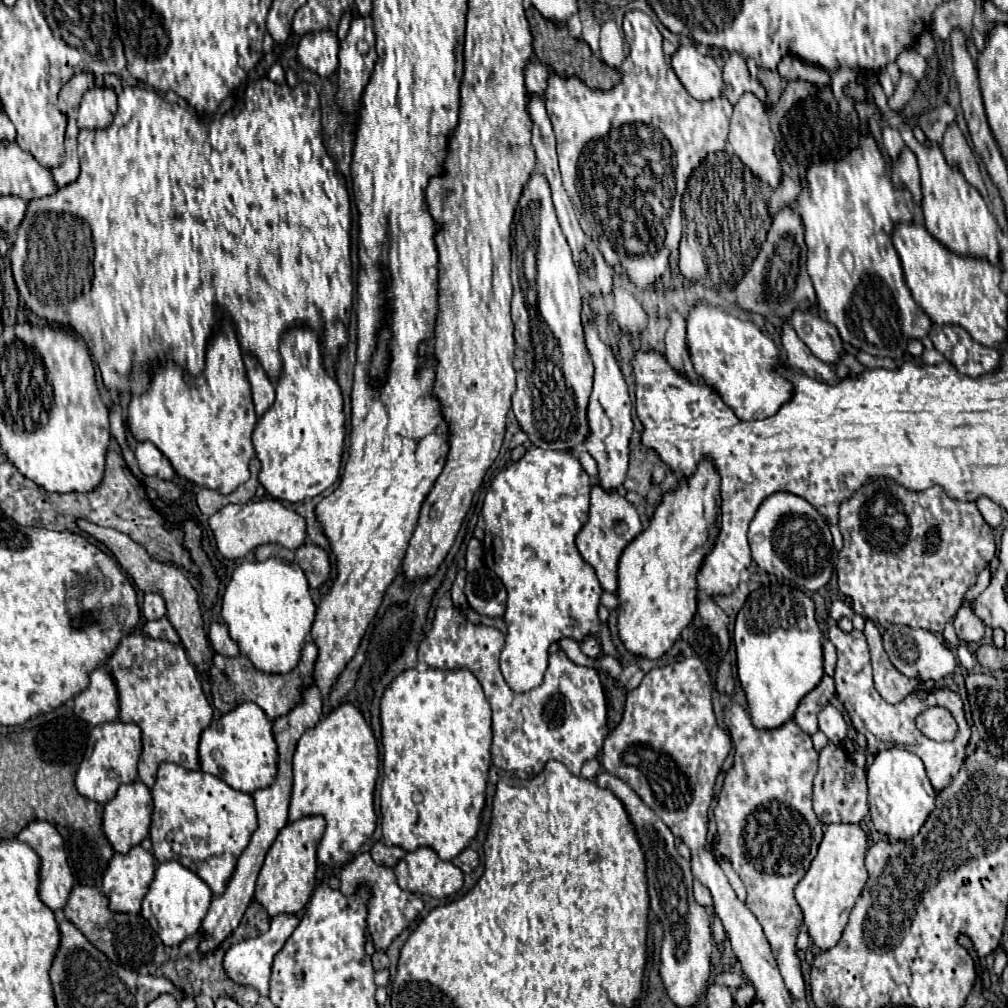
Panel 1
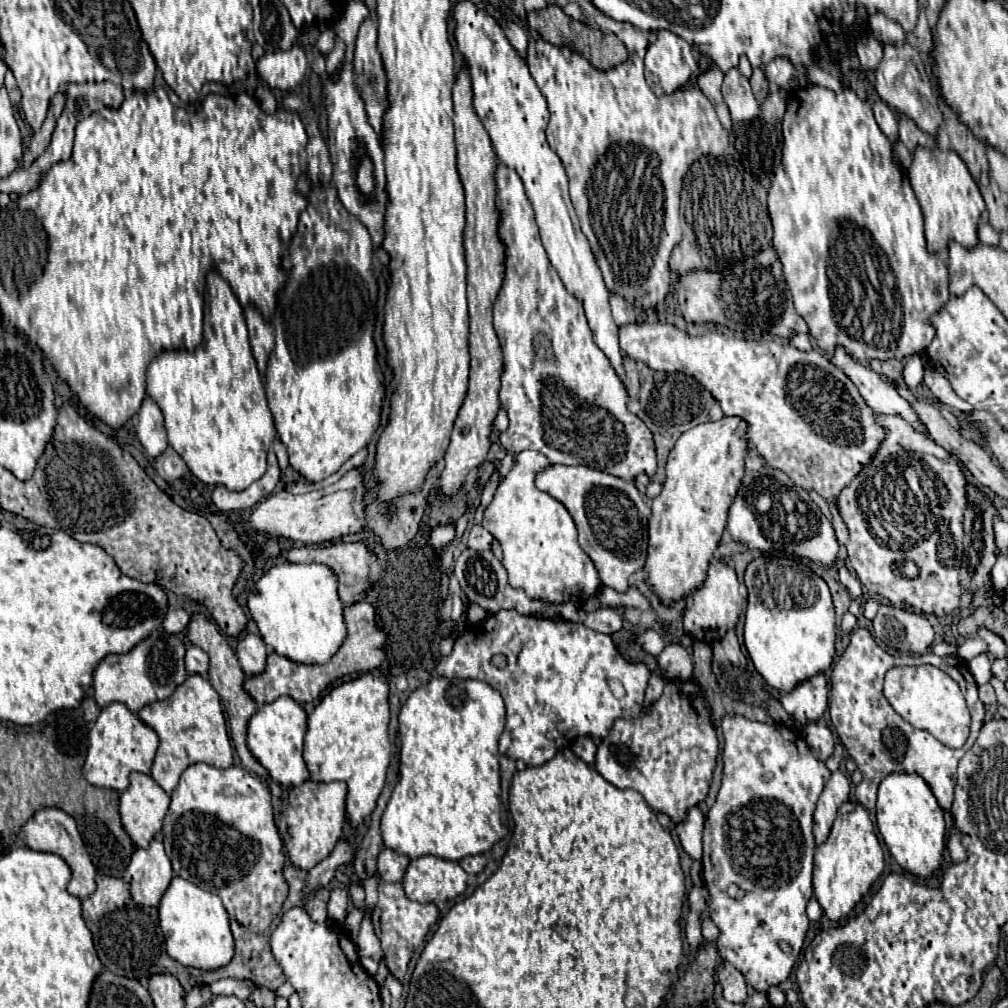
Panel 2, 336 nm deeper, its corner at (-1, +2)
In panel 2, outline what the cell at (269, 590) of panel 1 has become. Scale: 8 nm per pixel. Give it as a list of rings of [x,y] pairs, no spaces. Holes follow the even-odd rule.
[[[279,564],[253,586],[249,612],[269,648],[301,664],[325,664],[347,634],[343,602],[337,594],[337,576],[323,564]]]

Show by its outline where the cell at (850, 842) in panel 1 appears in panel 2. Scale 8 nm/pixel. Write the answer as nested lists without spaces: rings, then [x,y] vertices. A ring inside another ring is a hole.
[[[857,802],[841,804],[829,838],[821,846],[817,846],[813,866],[815,898],[819,900],[827,918],[839,920],[847,916],[855,908],[855,904],[869,892],[871,884],[881,876],[883,868],[883,850],[879,840],[875,838],[875,828],[867,810]]]

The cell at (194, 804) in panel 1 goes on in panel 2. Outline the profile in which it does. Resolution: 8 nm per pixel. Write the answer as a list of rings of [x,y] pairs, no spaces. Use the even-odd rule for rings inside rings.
[[[191,764],[183,774],[181,774],[181,780],[179,780],[179,786],[173,790],[171,794],[171,806],[169,806],[169,812],[163,820],[163,844],[165,844],[165,850],[167,850],[167,856],[171,858],[171,864],[173,864],[173,870],[177,876],[193,882],[195,886],[203,888],[203,890],[209,890],[213,894],[217,894],[225,906],[225,910],[229,912],[229,916],[233,920],[237,920],[243,928],[251,930],[251,932],[263,932],[271,926],[273,918],[279,914],[285,898],[287,898],[287,882],[283,878],[283,864],[285,864],[285,854],[283,854],[283,842],[281,842],[281,836],[277,832],[277,826],[273,822],[273,808],[271,808],[271,794],[269,794],[269,788],[253,774],[249,774],[245,768],[241,766],[231,766],[231,768],[215,768],[215,766],[209,766],[209,764]]]

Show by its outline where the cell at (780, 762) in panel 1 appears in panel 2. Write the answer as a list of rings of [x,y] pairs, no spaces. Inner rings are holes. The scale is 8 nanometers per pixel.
[[[727,716],[723,720],[723,780],[717,800],[707,812],[703,829],[703,882],[711,900],[709,916],[721,930],[717,940],[719,956],[731,962],[757,992],[767,992],[771,986],[785,982],[801,952],[805,932],[809,928],[805,906],[813,896],[813,810],[829,776],[831,772],[825,762],[817,760],[807,742],[793,730],[753,722],[743,716]],[[733,882],[747,892],[741,902],[729,898],[727,894],[727,886]],[[779,940],[787,940],[793,952],[785,954],[779,948]]]

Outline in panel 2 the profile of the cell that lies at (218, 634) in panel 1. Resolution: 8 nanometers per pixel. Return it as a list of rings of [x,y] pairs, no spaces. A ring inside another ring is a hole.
[[[247,634],[243,640],[239,640],[237,658],[247,676],[261,674],[261,670],[265,670],[265,662],[267,662],[267,646],[261,640],[261,636]]]

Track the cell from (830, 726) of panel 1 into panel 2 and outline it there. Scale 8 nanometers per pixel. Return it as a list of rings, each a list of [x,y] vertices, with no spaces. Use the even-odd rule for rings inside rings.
[[[817,722],[807,724],[805,726],[805,742],[817,760],[825,762],[827,758],[831,758],[835,740],[833,740],[831,730],[825,724],[817,724]]]

